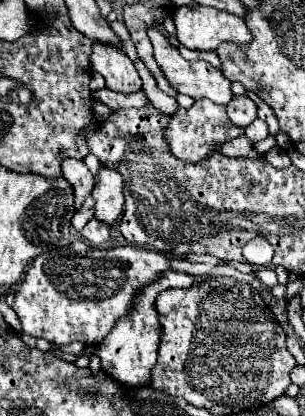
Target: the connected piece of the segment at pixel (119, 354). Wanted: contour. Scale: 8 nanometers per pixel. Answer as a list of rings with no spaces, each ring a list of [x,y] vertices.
[[[169,270],[169,272],[163,272],[163,276],[155,284],[149,284],[147,288],[143,288],[143,292],[139,292],[139,298],[135,300],[133,312],[129,316],[125,316],[123,320],[119,320],[115,324],[115,328],[111,330],[111,334],[107,336],[107,340],[103,340],[103,344],[97,346],[95,354],[101,358],[101,370],[127,390],[149,386],[151,384],[151,368],[157,362],[157,344],[161,338],[161,326],[159,326],[159,316],[155,310],[155,298],[163,290],[191,288],[193,284],[203,282],[203,280],[205,280],[203,276]]]

